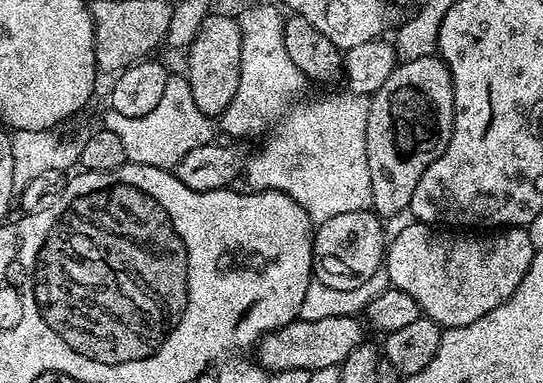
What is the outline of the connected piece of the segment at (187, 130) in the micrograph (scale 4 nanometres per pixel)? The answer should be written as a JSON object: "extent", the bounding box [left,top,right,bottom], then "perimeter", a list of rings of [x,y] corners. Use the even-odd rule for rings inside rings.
{"extent":[103,74,214,170],"perimeter":[[[181,74],[170,75],[167,90],[163,90],[163,99],[155,106],[155,110],[151,110],[151,114],[143,114],[143,118],[127,118],[127,114],[112,110],[106,113],[103,126],[119,137],[125,159],[130,164],[173,170],[193,145],[208,144],[214,139],[214,121],[205,116],[199,106],[195,106],[189,81]]]}

